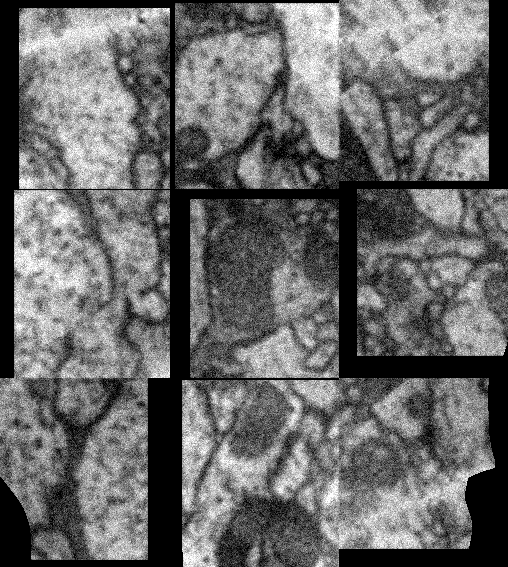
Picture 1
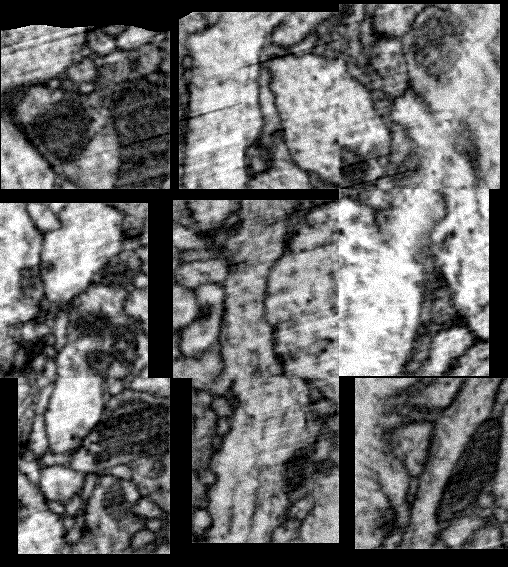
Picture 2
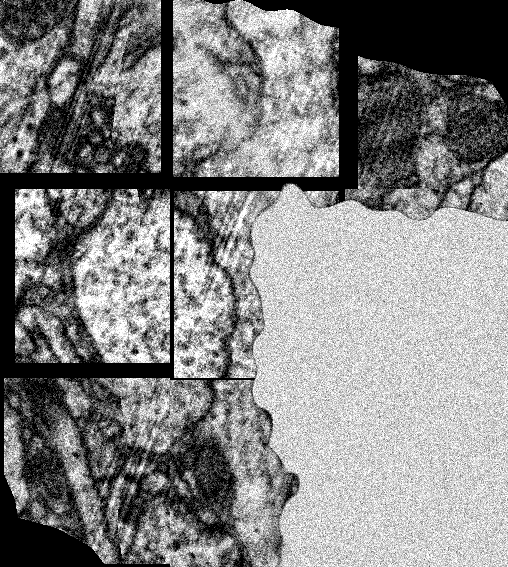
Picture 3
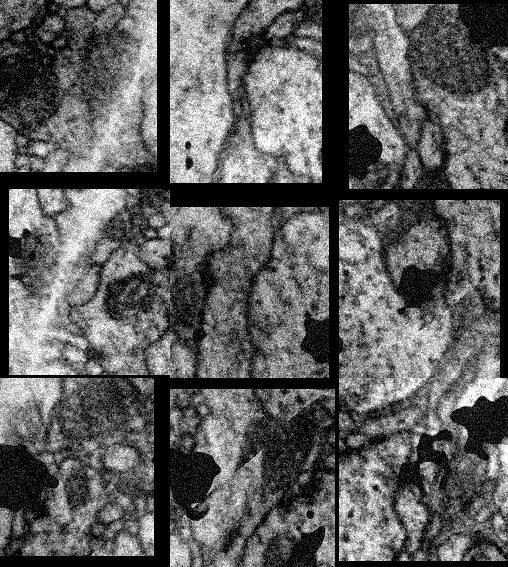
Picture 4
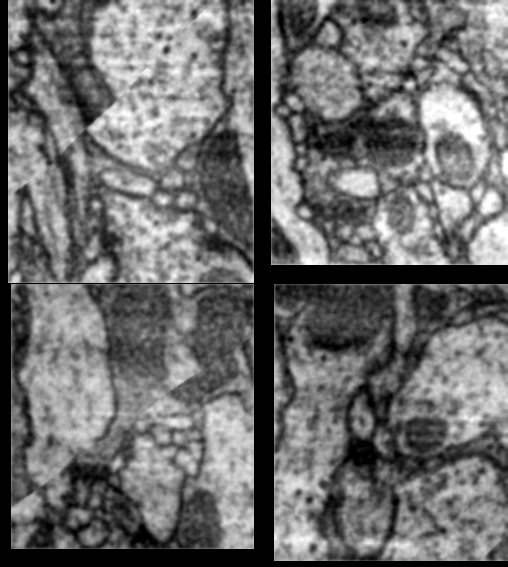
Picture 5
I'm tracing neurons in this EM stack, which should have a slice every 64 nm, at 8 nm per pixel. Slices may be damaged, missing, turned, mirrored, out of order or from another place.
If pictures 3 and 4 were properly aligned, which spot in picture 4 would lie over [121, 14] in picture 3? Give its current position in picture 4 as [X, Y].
[370, 69]

